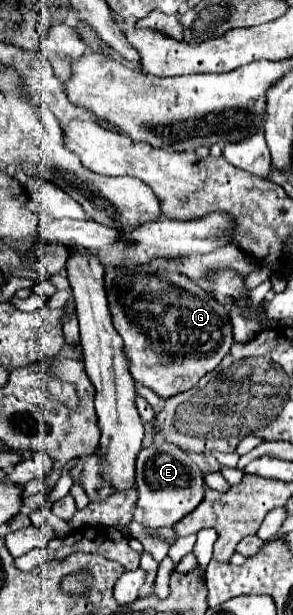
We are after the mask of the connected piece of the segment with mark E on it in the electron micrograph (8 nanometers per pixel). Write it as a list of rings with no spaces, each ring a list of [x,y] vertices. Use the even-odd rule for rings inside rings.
[[[152,443],[136,457],[136,485],[138,505],[134,509],[134,521],[144,527],[170,527],[190,511],[194,511],[204,499],[204,473],[192,461],[186,451],[180,451],[174,443]]]

